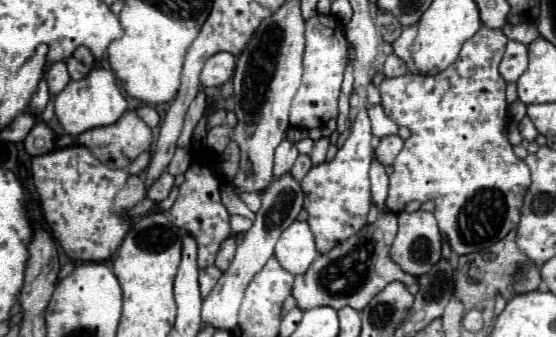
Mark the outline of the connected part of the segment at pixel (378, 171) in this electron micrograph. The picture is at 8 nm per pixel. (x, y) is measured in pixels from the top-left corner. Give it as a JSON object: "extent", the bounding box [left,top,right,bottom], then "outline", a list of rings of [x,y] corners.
{"extent":[371,155,389,211],"outline":[[[373,155],[373,161],[371,161],[371,195],[373,195],[373,203],[379,205],[383,211],[387,211],[385,207],[385,197],[387,197],[387,185],[389,185],[389,179],[387,179],[387,173],[385,173],[385,167],[379,163],[379,159]]]}

